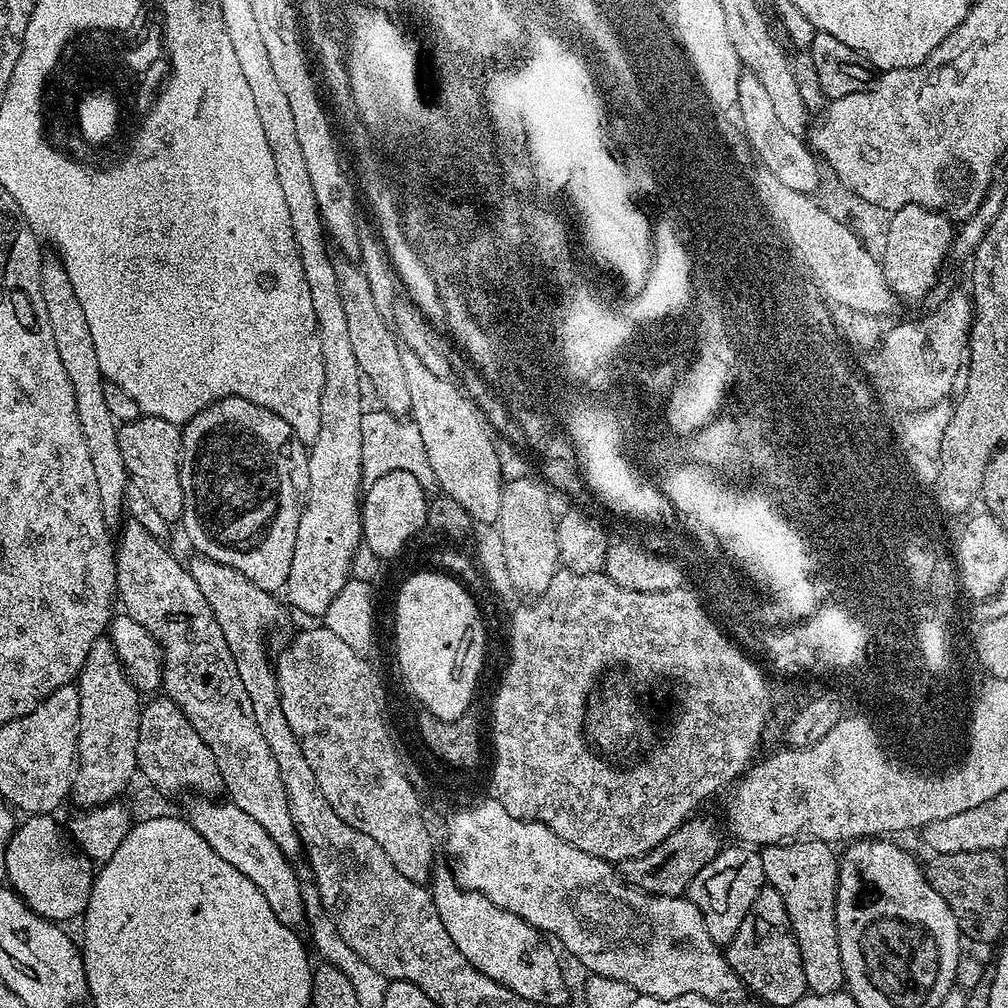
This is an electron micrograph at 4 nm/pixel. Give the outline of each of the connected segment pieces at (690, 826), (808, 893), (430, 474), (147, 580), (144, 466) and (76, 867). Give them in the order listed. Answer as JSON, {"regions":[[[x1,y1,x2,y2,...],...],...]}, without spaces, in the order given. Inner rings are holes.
{"regions":[[[693,815,675,828,658,846,646,854,619,861,618,871,626,884,640,888,649,896,684,896,690,882,720,853,720,828,708,816]],[[796,838,783,844,769,844,760,852,767,887,778,890,782,902,786,902,786,914,790,914,794,938,802,954,802,970,806,970,806,986,814,996,834,994,846,984,836,925,840,861,832,848,827,840]],[[383,410,365,411,362,418,362,474,361,481,365,485,373,484,382,474,390,474,390,470,406,470,422,482,426,490,437,487,434,466,430,466,430,458,426,456,426,446,422,446,422,434,418,434,418,426,410,418,395,416]],[[128,518,123,521,118,532,118,539,114,544,116,549,116,590,119,603,124,603,121,604,123,611,127,612,130,618,134,618,134,622,146,626,146,630,150,630,150,634,154,634,154,638,160,643,160,648,164,651,163,691,168,699,178,705,182,714,186,714,186,718,190,718,190,726,194,726,194,730,198,730,198,738,202,738,202,742,206,742,206,746,210,746,210,754,214,754,214,762,218,762,218,770,222,774,227,799,236,804,238,810,246,810,246,814,250,814,250,818,254,818,254,822,258,822,258,826,262,826,262,830,266,830,266,834,270,834,270,838,274,838,278,850,282,850,284,855,289,858,295,858,296,855,301,855,302,843,296,824,292,821,290,814,286,786,282,786,282,774,278,774,278,762,274,762,274,754,270,754,270,745,266,743,266,738,262,738,262,730,258,730,258,722,254,719,254,705,246,695,246,686,242,686,242,678,238,676,238,666,234,664,234,654,230,654,230,646,226,644,226,638,222,636,222,626,218,626,206,598,202,598,202,590,198,590,198,582,194,582,194,578,189,574,182,560,180,564,179,558,174,553,167,552,160,544,163,544,161,537,150,534,150,530,146,530,146,526,142,526,137,520]],[[141,414,134,421,121,423,116,429,118,438,118,450,122,450,122,462,126,462,126,470,131,483,142,486,146,498,158,509,158,514,169,522,179,521,184,514,184,491,182,490,182,478,180,477,180,433,181,425,174,422,166,422,166,418,154,418]],[[29,815,28,880,14,884,14,891,23,898,34,914,47,920,65,922,83,917,90,902,94,864,79,848,71,835,56,821,55,815]]]}

